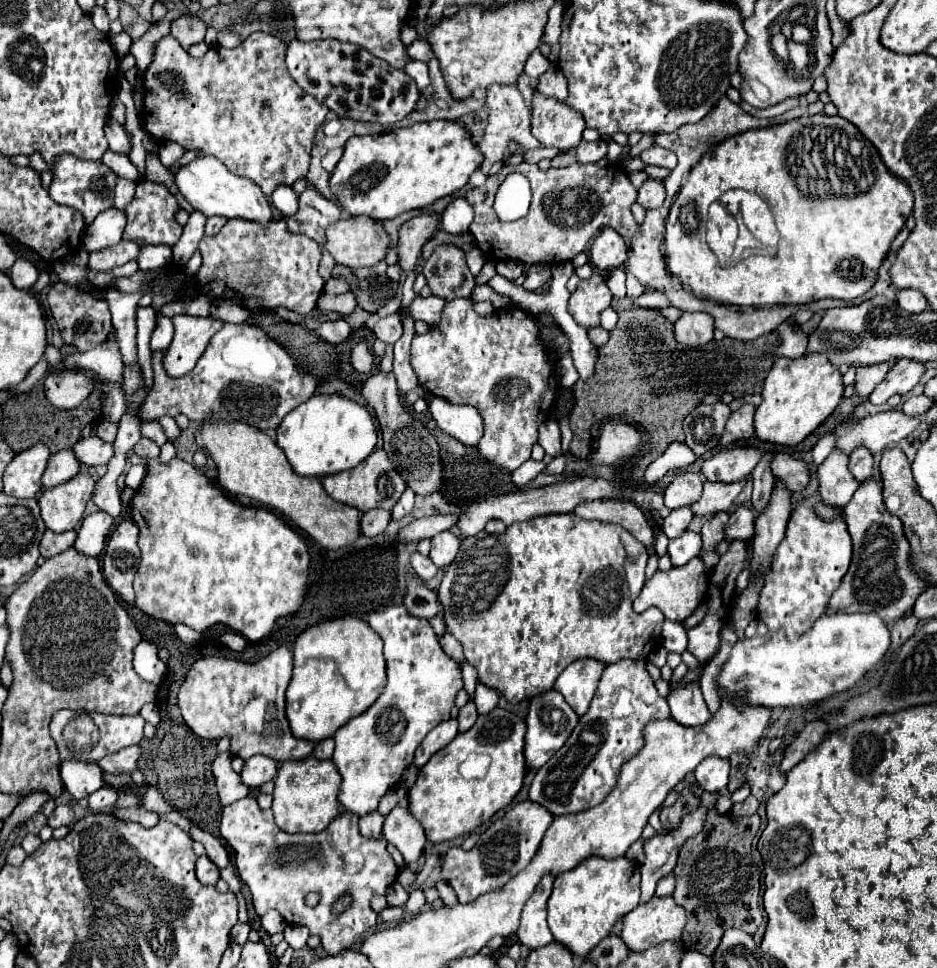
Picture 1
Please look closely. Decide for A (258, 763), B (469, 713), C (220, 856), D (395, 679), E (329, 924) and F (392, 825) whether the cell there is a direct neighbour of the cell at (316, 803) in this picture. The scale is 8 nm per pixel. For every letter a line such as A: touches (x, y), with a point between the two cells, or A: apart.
A: touches (276, 771)
B: apart
C: apart
D: touches (340, 782)
E: touches (300, 832)
F: apart

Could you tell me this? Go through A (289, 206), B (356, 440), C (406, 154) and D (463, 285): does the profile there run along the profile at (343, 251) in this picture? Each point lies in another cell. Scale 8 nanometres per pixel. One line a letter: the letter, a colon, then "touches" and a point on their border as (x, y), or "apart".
A: apart
B: apart
C: touches (366, 215)
D: apart

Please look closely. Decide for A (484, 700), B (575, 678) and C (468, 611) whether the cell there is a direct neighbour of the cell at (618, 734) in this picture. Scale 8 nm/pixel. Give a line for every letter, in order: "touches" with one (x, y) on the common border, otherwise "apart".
A: apart
B: touches (594, 692)
C: touches (625, 659)

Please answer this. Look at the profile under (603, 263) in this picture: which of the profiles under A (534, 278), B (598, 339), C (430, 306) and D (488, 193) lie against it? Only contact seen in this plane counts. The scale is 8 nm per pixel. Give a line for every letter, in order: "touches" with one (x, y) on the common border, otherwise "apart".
A: apart
B: apart
C: apart
D: touches (605, 227)

